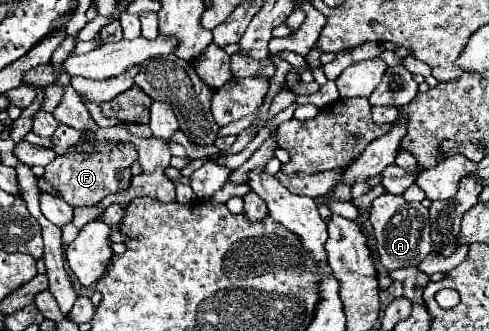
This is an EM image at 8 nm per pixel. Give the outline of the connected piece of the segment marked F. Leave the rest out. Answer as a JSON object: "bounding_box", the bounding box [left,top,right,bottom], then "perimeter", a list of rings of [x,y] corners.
{"bounding_box":[43,129,137,207],"perimeter":[[[85,129],[81,141],[93,143],[93,151],[67,151],[65,155],[55,157],[51,165],[45,167],[43,179],[53,183],[59,195],[71,207],[95,207],[107,195],[129,189],[129,181],[133,177],[131,165],[137,161],[137,151],[133,143],[103,143],[95,139],[91,129]]]}

